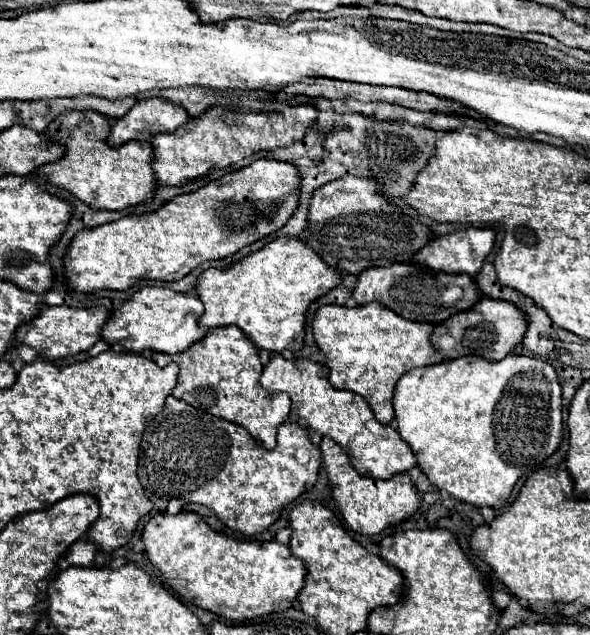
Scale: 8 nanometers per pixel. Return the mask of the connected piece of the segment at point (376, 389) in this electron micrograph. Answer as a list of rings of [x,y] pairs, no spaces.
[[[381,303],[357,307],[325,305],[315,313],[313,335],[319,349],[327,355],[331,369],[329,381],[335,389],[359,393],[373,409],[379,423],[393,421],[393,389],[401,375],[415,367],[441,363],[443,357],[431,345],[431,323],[407,321]]]

